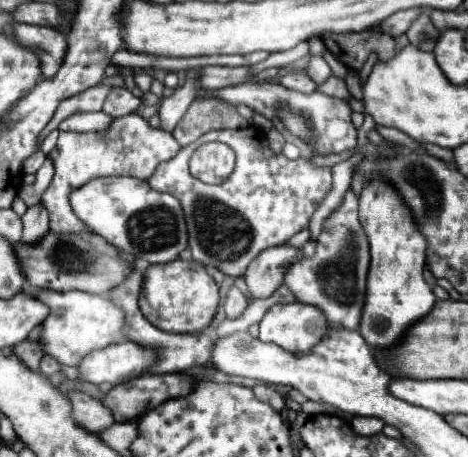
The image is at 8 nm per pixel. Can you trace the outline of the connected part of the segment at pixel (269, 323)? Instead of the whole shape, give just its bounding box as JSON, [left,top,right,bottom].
[260,301,330,353]

